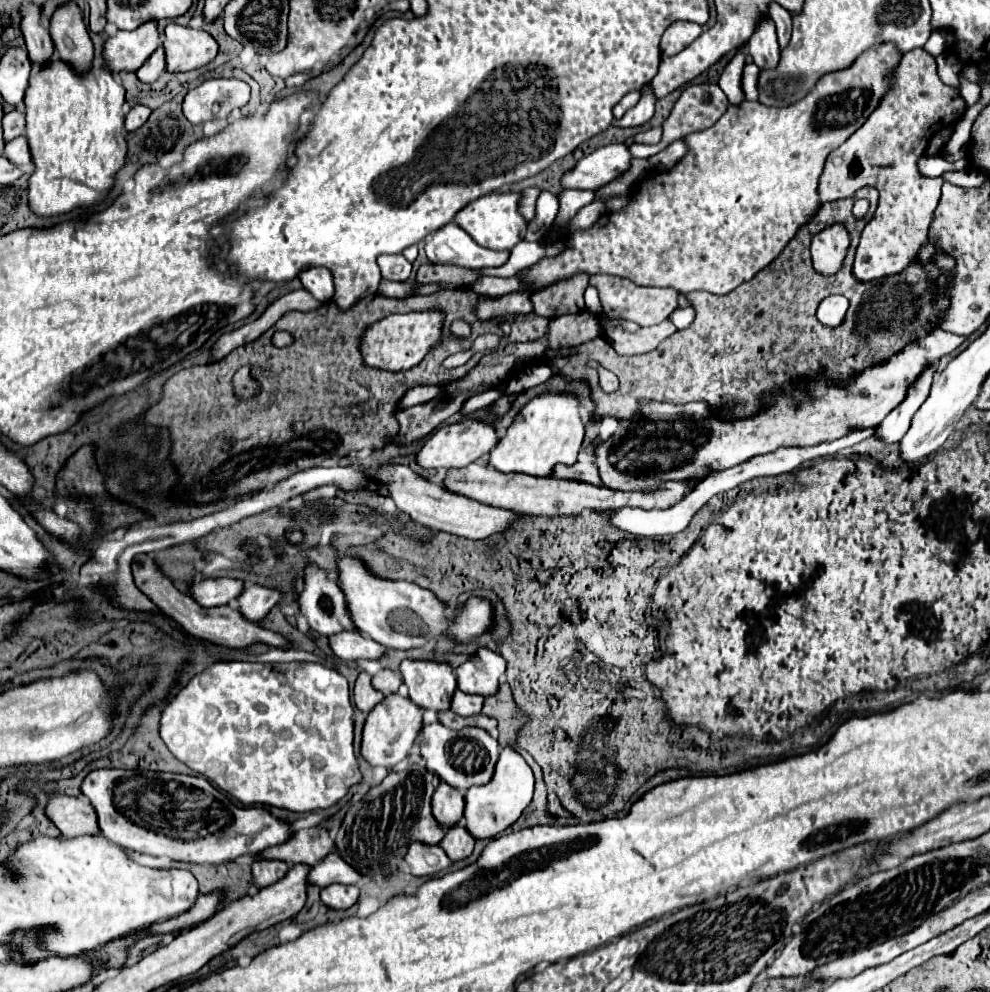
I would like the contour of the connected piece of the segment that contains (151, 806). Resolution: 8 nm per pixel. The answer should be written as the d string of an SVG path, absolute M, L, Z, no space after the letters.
M93 770L85 776L81 792L91 800L97 810L101 834L127 850L135 850L151 856L167 856L171 860L195 862L195 864L223 864L233 862L243 854L259 854L265 848L287 842L291 838L293 824L275 818L265 808L239 808L227 794L211 786L203 776L185 776L173 772L151 770Z

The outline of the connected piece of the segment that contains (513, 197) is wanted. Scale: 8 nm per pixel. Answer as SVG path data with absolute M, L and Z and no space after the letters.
M491 192L475 202L467 204L459 214L455 214L455 222L483 248L489 250L513 250L517 242L525 238L527 222L517 212L519 194L517 192Z

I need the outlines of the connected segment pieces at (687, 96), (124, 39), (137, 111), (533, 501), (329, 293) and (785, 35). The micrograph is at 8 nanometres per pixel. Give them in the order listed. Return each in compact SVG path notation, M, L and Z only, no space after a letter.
M693 84L693 86L687 86L687 88L681 92L679 100L675 102L675 106L673 106L673 110L671 110L671 116L669 116L669 118L665 120L665 124L663 124L663 130L665 130L665 132L663 132L663 140L656 145L631 144L631 146L629 146L631 156L633 158L650 158L656 155L657 152L665 150L671 142L675 142L675 140L679 140L679 138L691 134L691 132L699 132L699 130L705 130L705 128L713 126L713 124L725 114L727 104L729 104L729 102L727 102L727 96L723 94L723 90L721 90L717 84Z
M145 22L133 32L119 30L105 42L105 64L113 72L137 70L159 46L161 34L157 30L157 22Z
M133 106L131 112L125 116L125 130L127 132L137 130L139 126L143 126L147 122L149 114L151 114L151 108L147 108L147 106Z
M471 464L461 470L449 470L445 476L445 486L451 492L463 494L471 500L499 506L505 510L511 510L515 514L535 514L535 516L579 516L583 510L615 510L617 506L639 506L643 510L651 510L655 506L671 506L683 498L683 494L689 494L701 480L693 478L693 482L661 482L651 492L619 492L605 486L591 486L587 482L575 482L575 480L561 480L561 478L535 478L527 474L503 474L495 470L493 466L479 466Z
M319 266L319 268L309 268L301 276L303 288L309 290L309 294L319 300L319 302L329 302L333 298L333 274L331 270Z
M771 2L769 6L769 16L773 18L775 26L777 26L777 36L779 36L779 46L783 48L789 42L791 36L791 14L787 10L783 10L777 2Z

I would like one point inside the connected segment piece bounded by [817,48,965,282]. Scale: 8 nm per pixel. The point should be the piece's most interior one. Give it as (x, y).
(883, 153)

